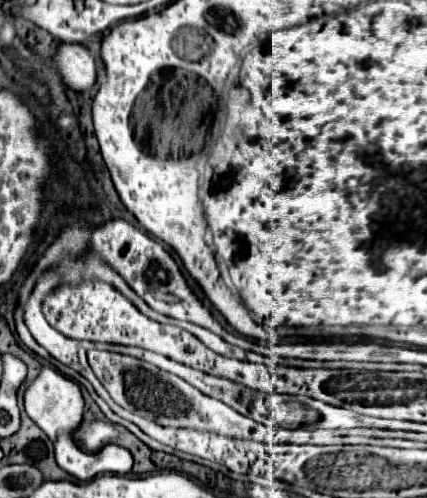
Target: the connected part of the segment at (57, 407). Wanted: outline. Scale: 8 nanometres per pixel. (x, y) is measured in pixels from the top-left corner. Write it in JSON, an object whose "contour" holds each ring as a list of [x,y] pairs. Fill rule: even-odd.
{"contour":[[[42,367],[40,375],[32,381],[32,385],[24,393],[24,409],[28,417],[50,437],[56,449],[56,461],[58,465],[74,475],[80,481],[90,481],[96,475],[102,473],[116,473],[116,475],[126,475],[132,469],[132,455],[128,449],[120,445],[106,445],[104,449],[96,453],[84,453],[76,443],[74,443],[74,431],[82,423],[82,413],[84,413],[84,399],[80,393],[80,387],[60,375],[52,367]]]}

